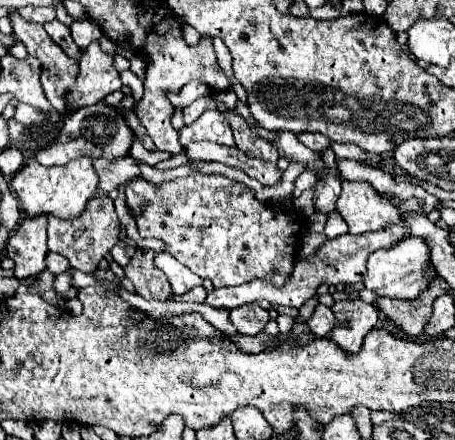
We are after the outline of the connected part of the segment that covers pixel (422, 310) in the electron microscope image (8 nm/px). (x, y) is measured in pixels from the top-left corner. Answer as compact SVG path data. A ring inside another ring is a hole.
M380 297L374 303L378 309L386 313L398 327L402 327L410 337L422 335L426 329L430 315L432 315L432 303L428 301L402 301L402 299L390 299L390 297Z

